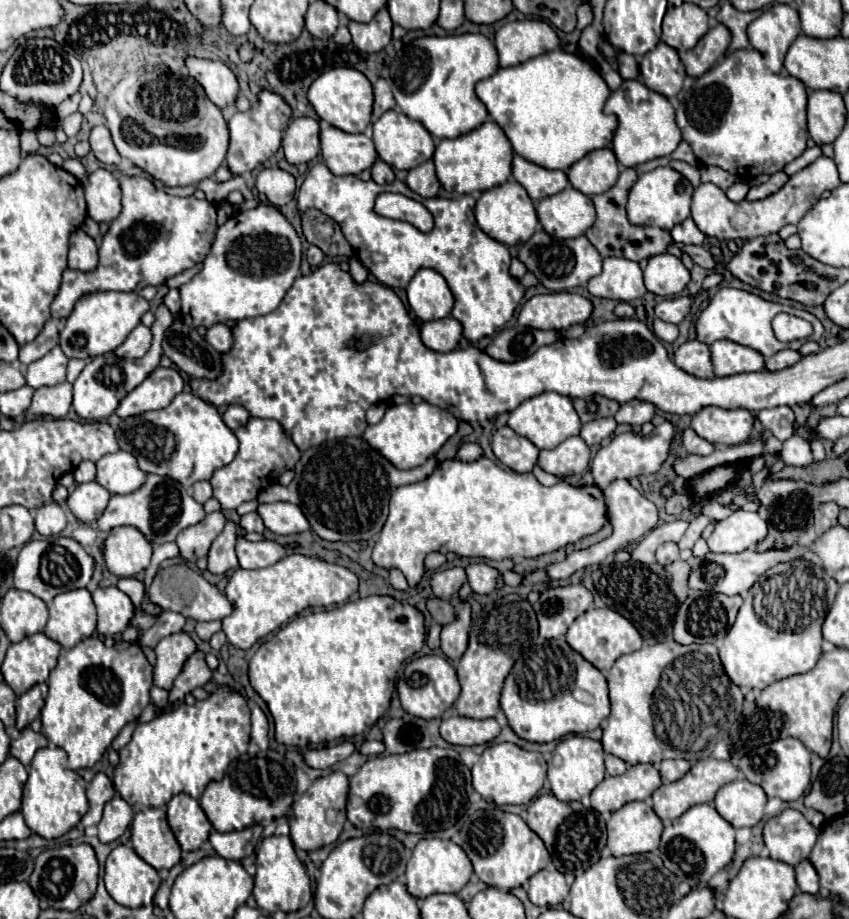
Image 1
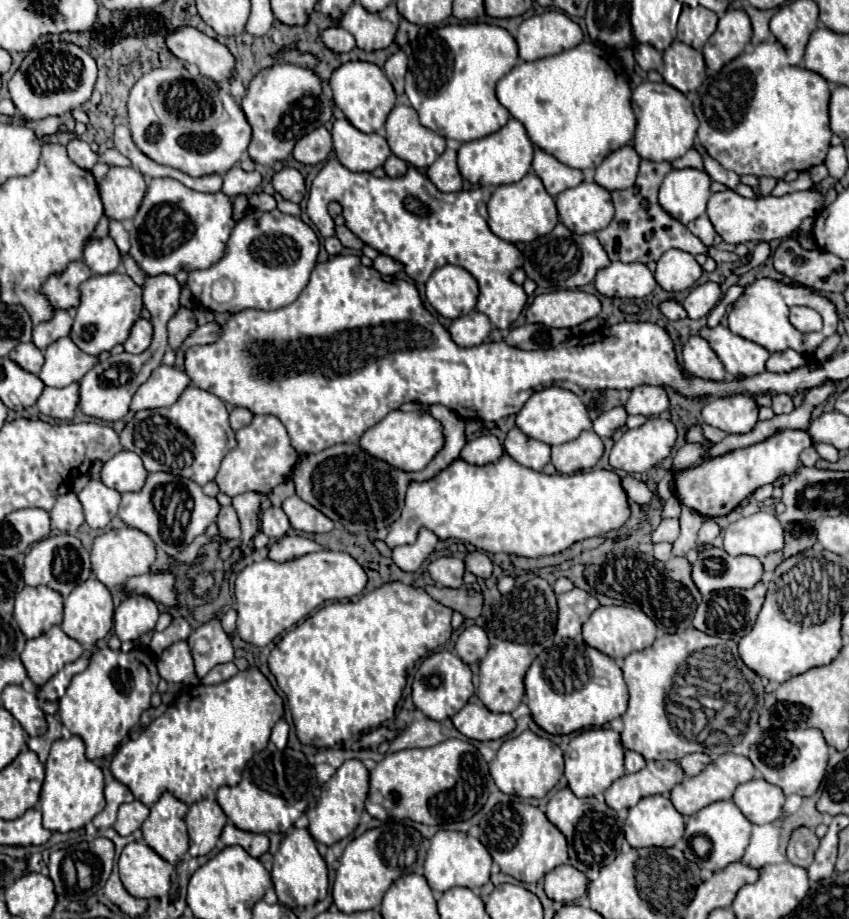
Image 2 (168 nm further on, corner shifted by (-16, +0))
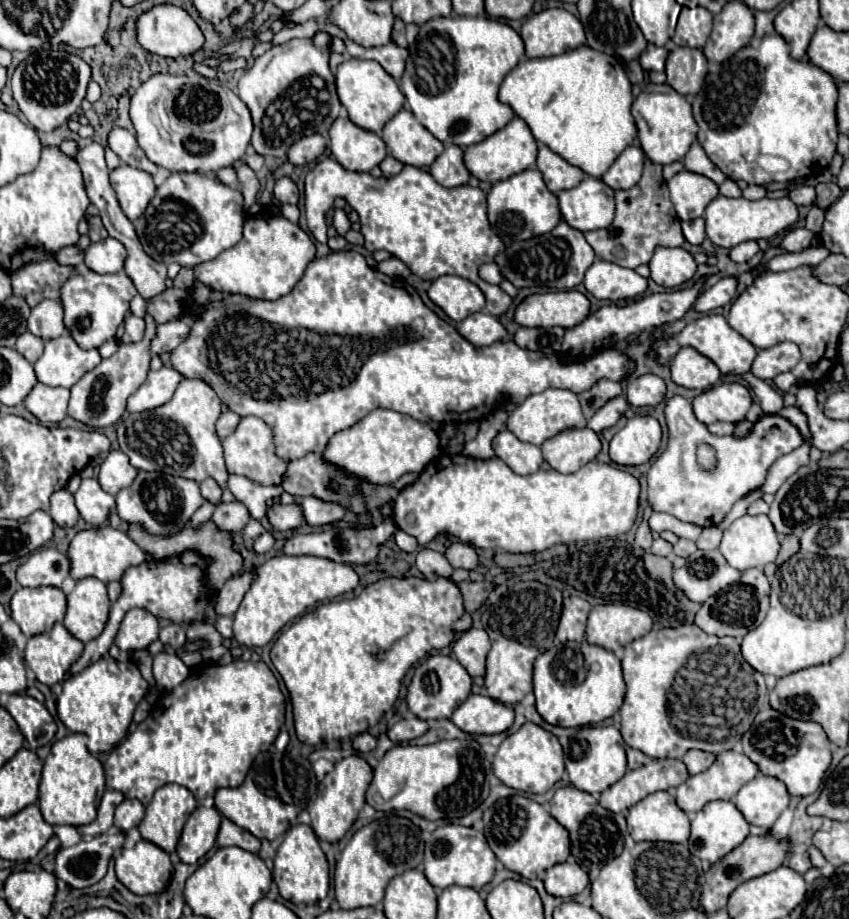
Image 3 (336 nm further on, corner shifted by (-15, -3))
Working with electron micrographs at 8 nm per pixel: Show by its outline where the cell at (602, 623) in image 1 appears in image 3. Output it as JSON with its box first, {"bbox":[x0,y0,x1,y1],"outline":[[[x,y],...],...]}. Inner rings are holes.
{"bbox":[587,605,653,651],"outline":[[[597,605],[587,619],[587,641],[601,645],[609,651],[617,645],[627,645],[647,631],[651,631],[653,619],[629,605]]]}

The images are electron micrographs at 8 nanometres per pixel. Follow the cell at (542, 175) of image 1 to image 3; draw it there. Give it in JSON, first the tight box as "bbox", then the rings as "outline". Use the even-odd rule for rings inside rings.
{"bbox":[537,143,585,193],"outline":[[[539,143],[537,169],[543,173],[543,179],[553,193],[579,185],[585,175],[579,167],[573,167],[561,155],[553,153],[545,143]]]}

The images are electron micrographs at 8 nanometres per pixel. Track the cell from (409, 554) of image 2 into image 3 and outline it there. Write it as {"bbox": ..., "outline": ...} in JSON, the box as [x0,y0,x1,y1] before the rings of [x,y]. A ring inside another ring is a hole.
{"bbox":[395,531,419,553],"outline":[[[397,531],[397,533],[395,533],[395,541],[397,541],[397,545],[399,545],[403,551],[407,551],[407,553],[413,553],[413,551],[419,549],[417,539],[415,539],[413,535],[405,533],[405,531]]]}

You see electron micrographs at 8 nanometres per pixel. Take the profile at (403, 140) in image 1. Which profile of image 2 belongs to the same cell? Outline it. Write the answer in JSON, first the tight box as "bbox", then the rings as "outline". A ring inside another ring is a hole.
{"bbox":[386,106,446,168],"outline":[[[410,106],[392,108],[386,120],[386,140],[392,154],[414,168],[428,168],[446,150],[446,140],[424,128]]]}

